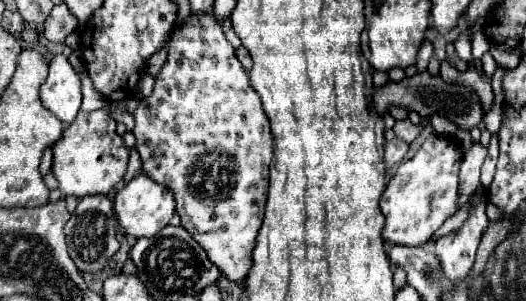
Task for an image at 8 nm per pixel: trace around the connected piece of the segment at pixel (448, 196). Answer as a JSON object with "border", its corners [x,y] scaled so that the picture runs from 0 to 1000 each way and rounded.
{"border":[[[821,445],[776,538],[757,551],[722,658],[722,698],[734,724],[726,791],[734,804],[760,817],[806,817],[817,784],[840,751],[840,738],[871,698],[875,538],[878,505],[867,465]]]}

